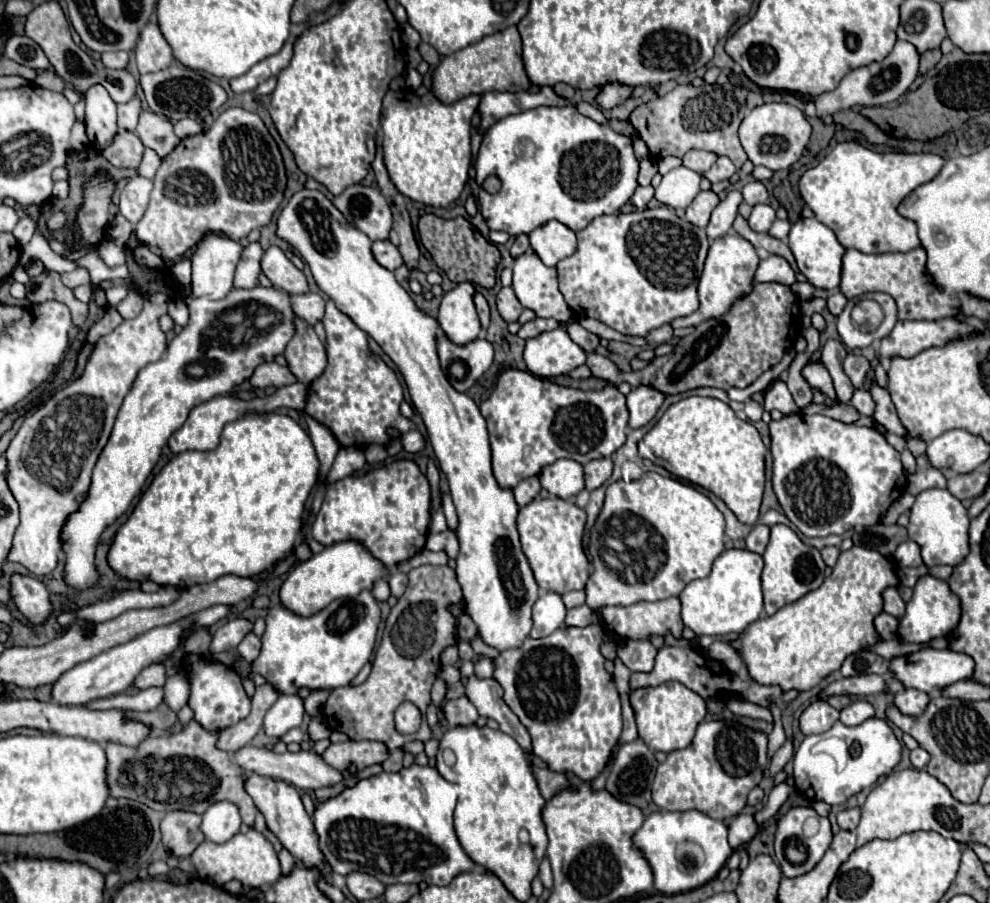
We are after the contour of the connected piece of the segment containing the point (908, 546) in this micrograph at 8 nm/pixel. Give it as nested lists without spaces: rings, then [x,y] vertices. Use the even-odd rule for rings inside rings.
[[[909,540],[909,542],[903,542],[903,544],[895,550],[893,558],[897,560],[899,566],[911,566],[911,568],[919,568],[919,566],[923,566],[921,548],[919,548],[917,542],[911,542],[911,540]]]

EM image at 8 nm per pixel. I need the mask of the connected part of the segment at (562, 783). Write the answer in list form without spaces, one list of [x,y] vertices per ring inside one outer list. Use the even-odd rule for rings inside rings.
[[[531,766],[531,770],[533,770],[533,776],[535,776],[545,800],[549,800],[551,796],[555,796],[559,790],[563,790],[567,786],[567,776],[563,776],[563,774],[551,772],[549,768],[537,768],[537,766]]]

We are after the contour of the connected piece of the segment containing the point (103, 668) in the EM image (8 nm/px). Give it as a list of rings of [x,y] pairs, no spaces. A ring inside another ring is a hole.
[[[211,606],[207,610],[201,610],[201,612],[185,618],[185,620],[179,620],[175,624],[161,626],[161,628],[153,628],[153,630],[137,636],[135,640],[131,640],[127,644],[121,644],[121,646],[115,646],[109,652],[103,652],[103,654],[95,656],[93,660],[81,662],[75,668],[71,668],[69,672],[65,672],[53,684],[51,696],[61,706],[83,706],[83,704],[87,704],[91,700],[119,694],[119,692],[127,690],[129,686],[133,686],[135,676],[145,666],[149,666],[151,662],[163,662],[171,654],[171,650],[179,644],[179,636],[181,636],[181,630],[183,628],[187,628],[191,624],[195,624],[195,626],[213,626],[213,624],[221,622],[223,618],[227,618],[229,612],[231,612],[231,606]]]

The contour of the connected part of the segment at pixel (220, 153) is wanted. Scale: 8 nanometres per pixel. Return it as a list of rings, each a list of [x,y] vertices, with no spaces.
[[[227,108],[209,130],[183,138],[177,148],[167,154],[155,174],[155,188],[151,192],[149,206],[135,226],[135,236],[141,244],[147,244],[163,260],[181,260],[207,232],[223,232],[233,240],[245,238],[253,228],[269,224],[273,212],[283,200],[285,190],[285,166],[281,152],[267,132],[263,120],[243,108]]]

